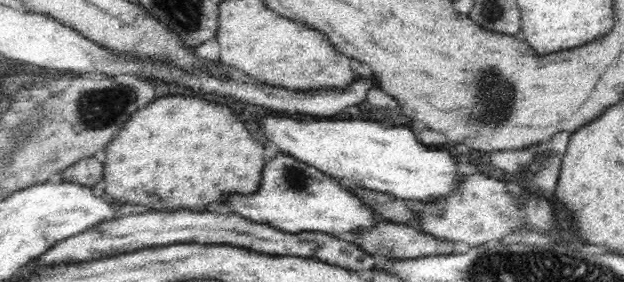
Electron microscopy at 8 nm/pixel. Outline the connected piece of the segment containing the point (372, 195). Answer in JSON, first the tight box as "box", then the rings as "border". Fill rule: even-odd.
{"box":[261,116,460,227],"border":[[[265,116],[261,120],[263,134],[267,140],[273,140],[273,144],[279,148],[279,154],[291,155],[291,158],[299,162],[307,163],[316,170],[339,179],[341,185],[349,187],[353,194],[366,202],[377,218],[385,221],[412,225],[417,227],[416,214],[407,204],[409,200],[431,201],[440,195],[446,195],[456,185],[460,176],[457,171],[459,160],[451,156],[447,150],[437,150],[421,144],[411,128],[405,126],[381,126],[379,122],[369,120],[315,120],[315,122],[299,122],[291,118],[277,118],[277,116]]]}

